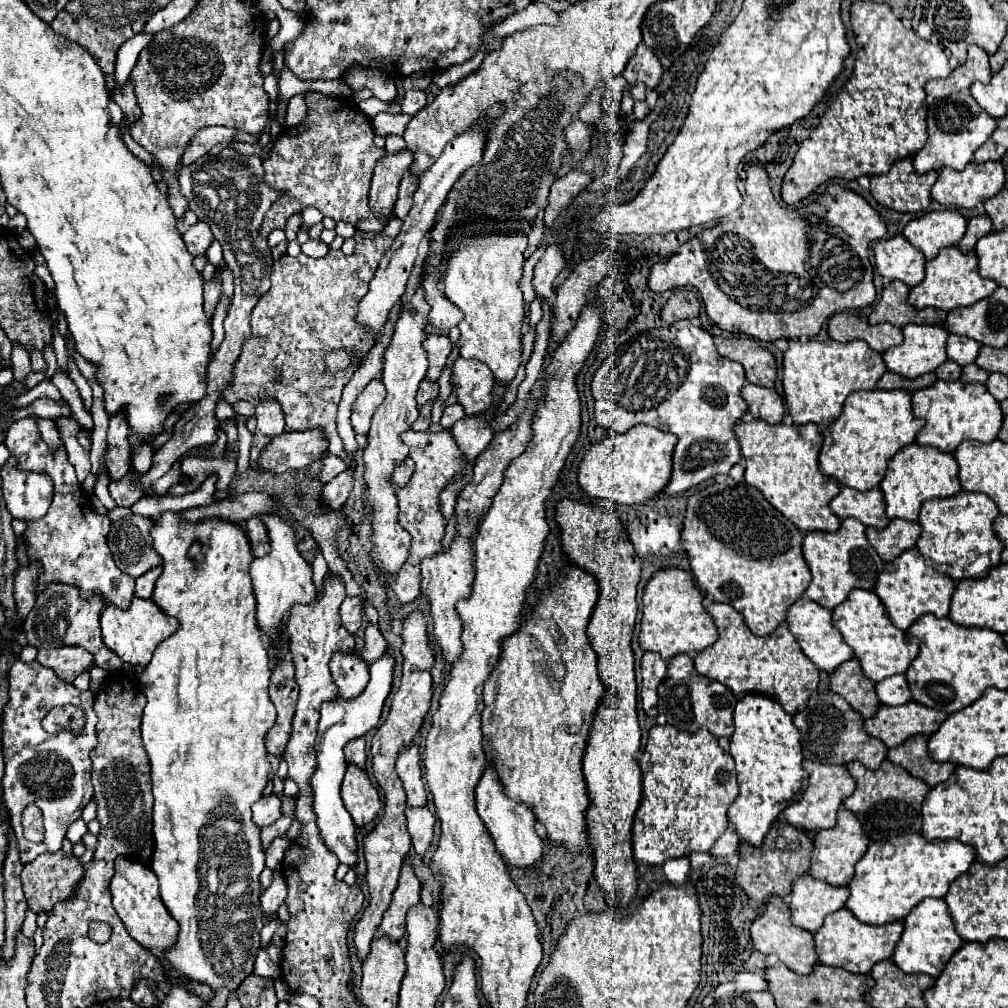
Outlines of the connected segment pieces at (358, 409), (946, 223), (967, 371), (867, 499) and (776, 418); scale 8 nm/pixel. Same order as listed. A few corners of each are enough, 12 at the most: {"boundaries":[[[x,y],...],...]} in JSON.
{"boundaries":[[[370,380],[352,404],[352,426],[368,434],[370,418],[386,398],[384,384]],[[954,210],[906,224],[906,240],[928,260],[956,246],[966,220]],[[976,364],[962,368],[962,382],[986,382],[988,372]],[[842,486],[830,500],[838,518],[856,518],[876,530],[890,522],[878,488]],[[744,384],[742,398],[754,418],[778,424],[782,398],[774,388]]]}

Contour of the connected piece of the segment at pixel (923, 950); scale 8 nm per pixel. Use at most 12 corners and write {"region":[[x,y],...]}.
{"region":[[946,902],[904,918],[892,962],[936,978],[962,946]]}

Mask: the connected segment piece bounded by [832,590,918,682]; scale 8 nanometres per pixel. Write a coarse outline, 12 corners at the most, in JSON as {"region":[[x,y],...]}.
{"region":[[852,590],[832,624],[874,682],[904,674],[918,646],[872,590]]}

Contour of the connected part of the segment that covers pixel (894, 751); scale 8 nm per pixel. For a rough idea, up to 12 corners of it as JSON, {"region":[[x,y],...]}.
{"region":[[928,736],[908,738],[886,758],[904,766],[930,788],[944,782],[956,766],[928,756]]}

